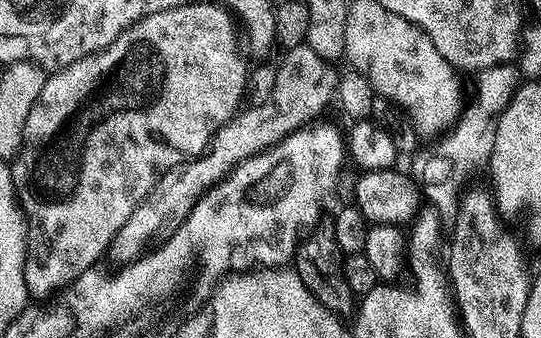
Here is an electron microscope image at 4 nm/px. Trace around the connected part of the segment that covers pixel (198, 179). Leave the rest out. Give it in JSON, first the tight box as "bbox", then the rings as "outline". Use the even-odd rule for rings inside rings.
{"bbox":[109,43,337,266],"outline":[[[306,43],[286,50],[282,55],[283,62],[278,62],[277,83],[273,86],[273,95],[269,95],[269,103],[252,105],[236,113],[216,131],[202,155],[161,174],[147,198],[137,206],[133,215],[129,215],[129,219],[125,219],[121,231],[117,231],[111,240],[109,250],[109,257],[116,261],[116,266],[138,261],[152,248],[153,243],[175,233],[203,194],[208,193],[242,161],[256,157],[270,145],[304,128],[315,119],[310,117],[317,116],[327,104],[332,104],[337,80],[337,69],[332,62],[321,59]]]}

